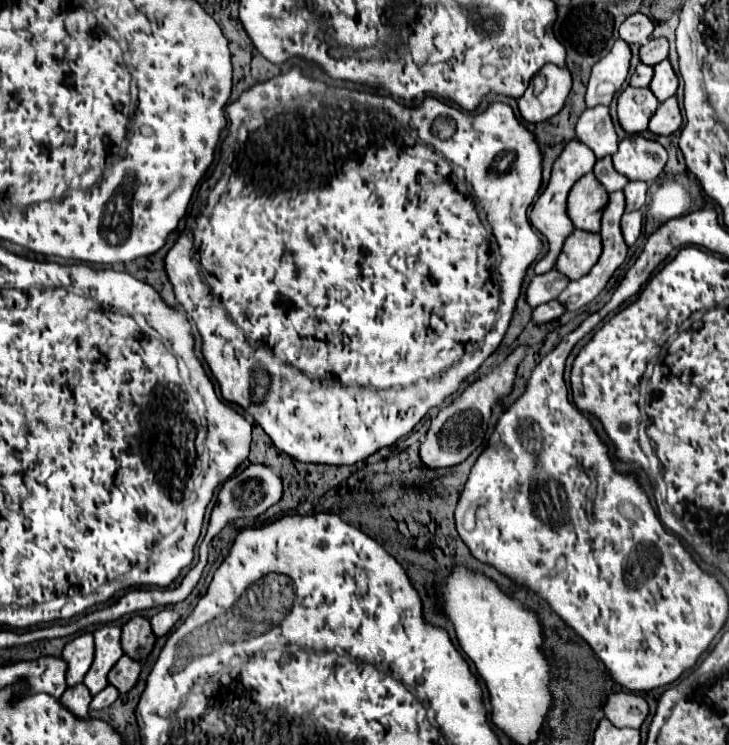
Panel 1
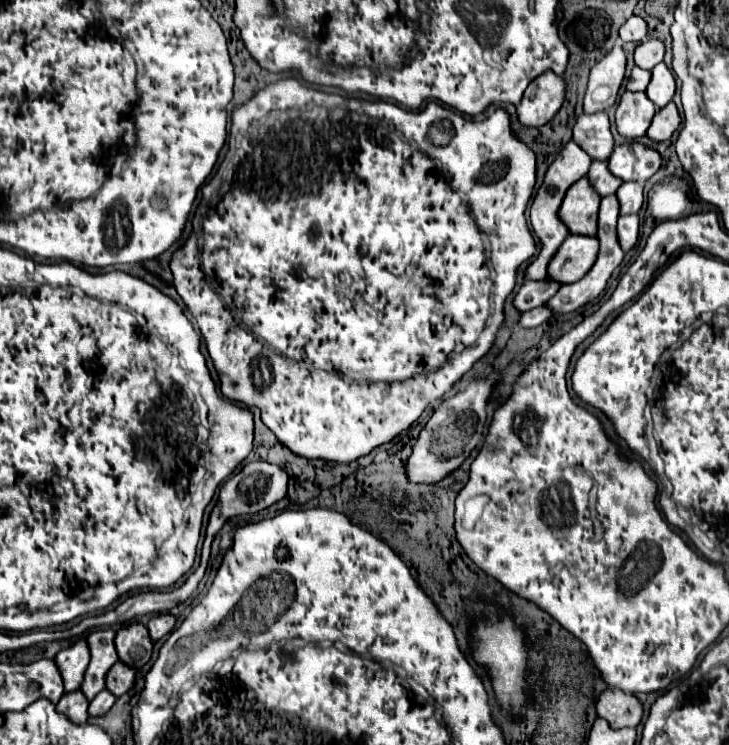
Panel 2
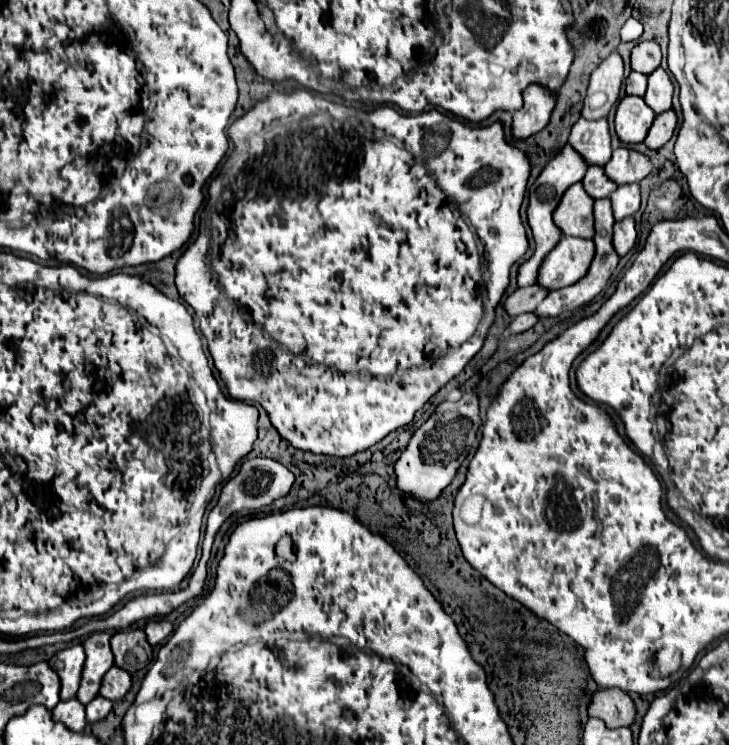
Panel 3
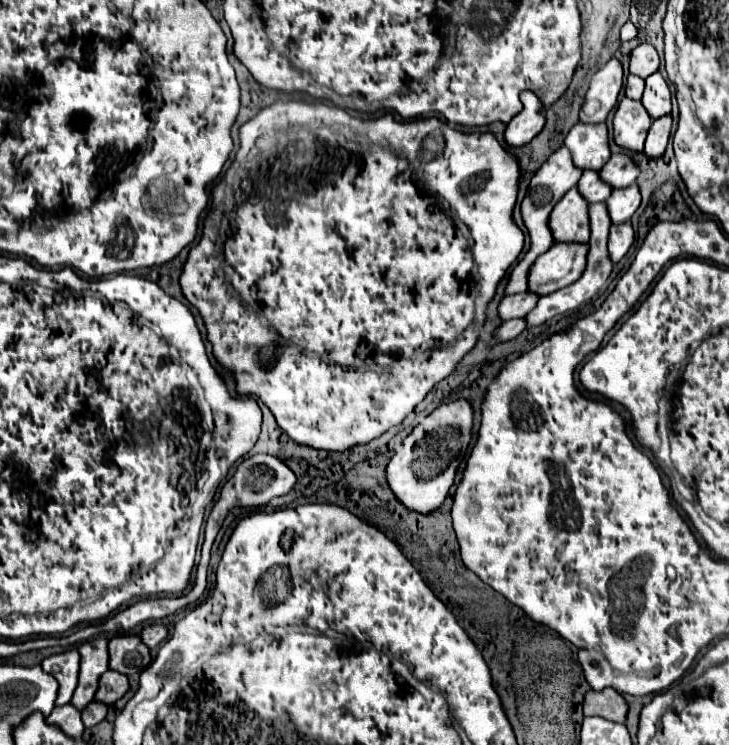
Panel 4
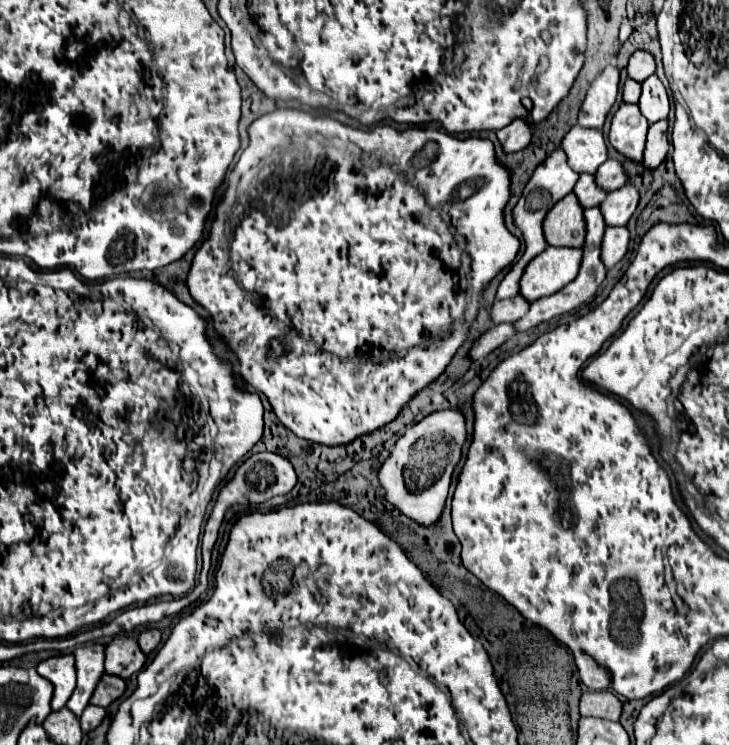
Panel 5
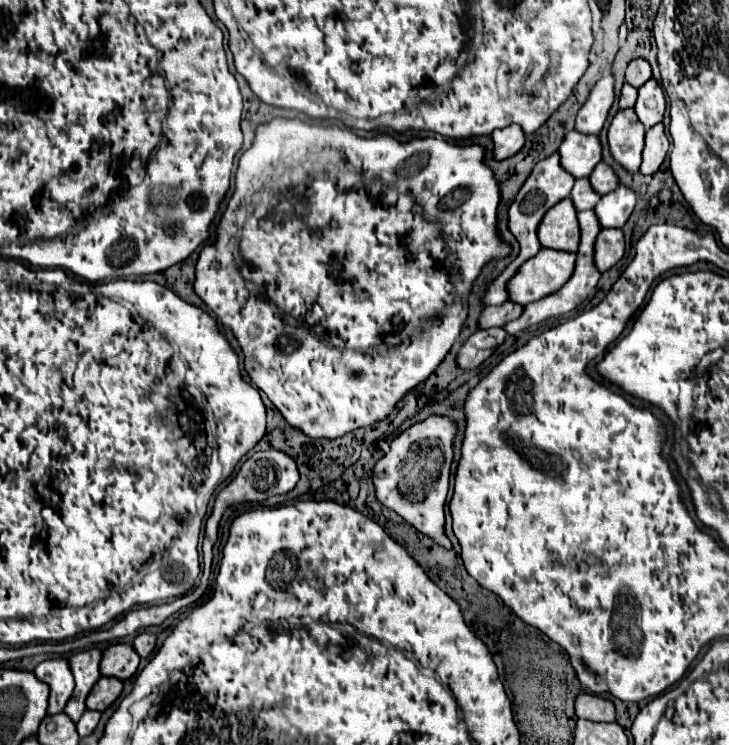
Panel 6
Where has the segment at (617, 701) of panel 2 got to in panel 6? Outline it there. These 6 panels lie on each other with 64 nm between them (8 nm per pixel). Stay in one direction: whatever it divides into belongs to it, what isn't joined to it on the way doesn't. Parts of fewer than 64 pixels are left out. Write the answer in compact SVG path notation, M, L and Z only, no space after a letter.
M582 692L576 698L576 714L578 714L578 718L586 718L586 720L614 722L616 720L616 706L612 700L608 700L604 696Z

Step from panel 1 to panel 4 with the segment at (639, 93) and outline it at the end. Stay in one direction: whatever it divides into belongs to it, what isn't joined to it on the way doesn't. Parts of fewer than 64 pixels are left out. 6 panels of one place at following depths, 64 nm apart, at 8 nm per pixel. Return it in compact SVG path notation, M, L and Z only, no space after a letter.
M622 98L614 114L616 144L626 150L640 152L644 148L644 140L646 140L650 124L652 124L652 118L640 100Z

